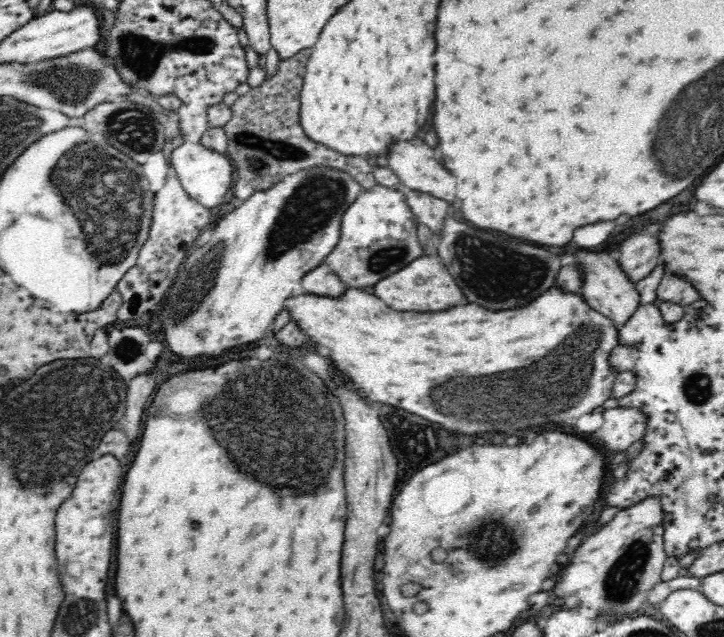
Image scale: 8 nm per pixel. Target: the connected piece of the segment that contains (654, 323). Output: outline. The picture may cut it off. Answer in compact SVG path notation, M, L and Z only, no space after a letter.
M654 301L649 304L640 305L635 315L632 316L631 322L625 325L616 324L619 330L621 339L619 342L633 342L641 340L642 337L648 337L665 325L666 321L663 317L660 307L654 304Z

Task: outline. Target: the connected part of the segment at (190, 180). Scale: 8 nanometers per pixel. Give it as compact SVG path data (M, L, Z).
M185 140L172 151L172 165L178 173L184 188L206 208L220 206L228 196L235 177L235 166L227 153L216 152L203 146L200 141Z

